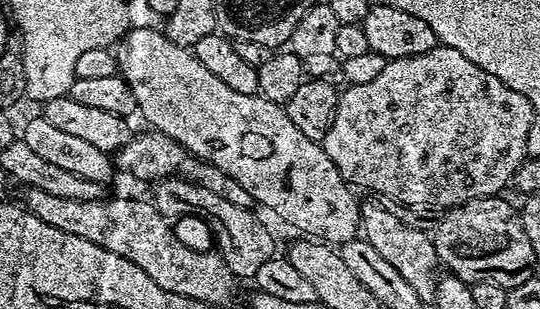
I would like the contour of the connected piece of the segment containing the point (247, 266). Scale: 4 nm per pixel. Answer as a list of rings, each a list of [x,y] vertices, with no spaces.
[[[179,177],[161,178],[150,193],[151,201],[156,203],[158,212],[162,212],[169,220],[176,220],[179,214],[201,214],[208,221],[212,234],[216,237],[215,249],[222,260],[235,274],[237,279],[255,279],[258,268],[266,264],[277,253],[276,242],[272,234],[259,222],[253,211],[238,208],[238,204],[230,204],[230,200],[222,200],[222,196],[214,196],[210,188],[202,188],[193,182],[185,182]]]

